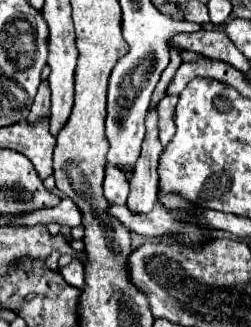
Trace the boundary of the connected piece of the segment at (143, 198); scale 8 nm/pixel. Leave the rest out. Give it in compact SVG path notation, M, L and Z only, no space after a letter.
M148 112L146 118L146 138L144 138L144 146L142 146L142 156L140 162L136 162L136 170L130 182L130 196L128 196L128 208L148 214L156 200L156 182L158 182L158 174L156 174L156 166L158 166L158 158L160 158L160 150L162 144L158 140L158 126L156 126L156 112Z

